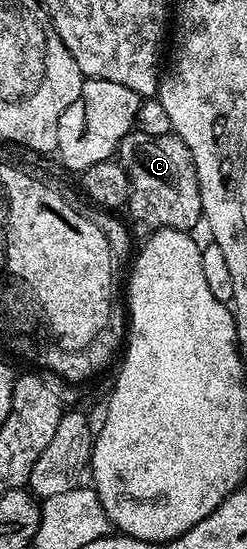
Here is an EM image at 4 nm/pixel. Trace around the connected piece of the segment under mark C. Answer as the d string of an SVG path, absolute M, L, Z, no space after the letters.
M133 129L119 143L117 162L125 169L129 177L131 195L126 201L126 210L131 210L131 215L139 223L144 223L147 229L158 229L161 227L172 227L178 231L195 229L191 227L200 226L203 219L203 206L201 205L201 189L197 181L197 169L193 165L191 151L181 141L178 135L150 135L144 131Z

